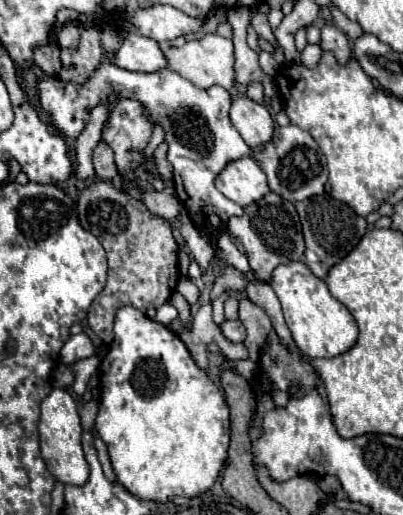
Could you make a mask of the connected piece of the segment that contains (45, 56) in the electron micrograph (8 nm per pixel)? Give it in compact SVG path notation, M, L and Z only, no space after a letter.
M47 44L43 48L39 48L35 52L35 64L45 70L47 74L57 74L61 68L61 60L59 60L59 46L55 44Z

